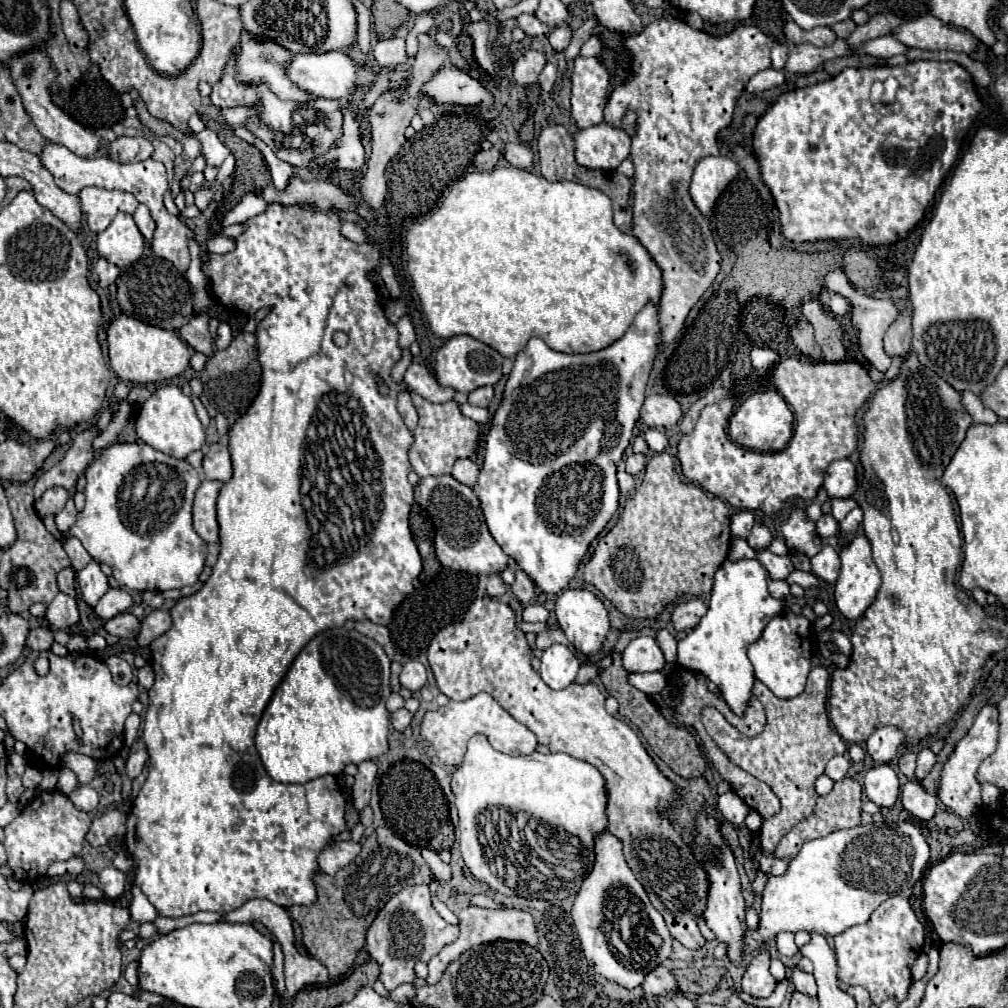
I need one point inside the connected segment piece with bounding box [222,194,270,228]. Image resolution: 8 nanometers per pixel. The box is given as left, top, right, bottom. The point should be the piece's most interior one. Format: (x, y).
(252, 205)

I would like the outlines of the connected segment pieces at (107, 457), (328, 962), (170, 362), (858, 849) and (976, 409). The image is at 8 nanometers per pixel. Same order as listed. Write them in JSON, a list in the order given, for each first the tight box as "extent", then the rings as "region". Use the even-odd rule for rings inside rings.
[{"extent":[68,442,206,592],"region":[[[116,442],[104,448],[92,460],[92,464],[86,468],[86,506],[78,514],[78,520],[68,534],[76,536],[98,564],[108,564],[120,586],[138,592],[164,592],[196,584],[200,572],[204,570],[206,542],[192,528],[192,500],[202,480],[186,460],[166,456],[158,450],[154,452],[154,458],[148,458],[146,452],[152,452],[146,444]]]},{"extent":[288,828,432,980],"region":[[[376,828],[374,834],[370,834],[368,838],[362,840],[362,852],[344,870],[340,870],[336,876],[316,874],[314,880],[316,880],[316,886],[318,886],[316,904],[312,904],[312,906],[292,906],[292,908],[288,908],[288,914],[290,914],[292,920],[296,920],[302,926],[304,944],[306,944],[308,952],[328,968],[332,980],[340,980],[344,974],[350,972],[360,948],[364,946],[366,932],[368,932],[370,924],[374,922],[378,910],[394,894],[398,894],[402,888],[406,888],[410,884],[428,884],[432,880],[432,872],[430,872],[428,864],[424,862],[424,858],[420,856],[420,852],[416,848],[412,848],[410,844],[400,840],[398,836],[394,836],[394,832],[390,828]]]},{"extent":[108,314,190,386],"region":[[[124,314],[108,326],[108,356],[112,370],[124,382],[148,384],[148,386],[180,376],[190,364],[188,346],[172,330],[148,326]]]},{"extent":[750,822,930,944],"region":[[[896,822],[896,824],[860,824],[850,830],[836,830],[824,838],[810,840],[802,846],[802,850],[788,862],[788,870],[782,876],[768,876],[766,888],[762,892],[760,904],[760,922],[754,930],[750,930],[752,938],[758,944],[774,940],[780,932],[818,932],[822,936],[836,936],[848,930],[850,926],[864,924],[872,910],[876,910],[890,896],[900,894],[906,888],[912,888],[928,868],[930,848],[920,834],[920,830],[912,822]]]},{"extent":[962,392,1000,424],"region":[[[962,392],[962,406],[968,410],[968,414],[972,416],[974,422],[982,422],[982,424],[996,424],[1000,418],[988,410],[982,400],[974,394],[974,392]]]}]

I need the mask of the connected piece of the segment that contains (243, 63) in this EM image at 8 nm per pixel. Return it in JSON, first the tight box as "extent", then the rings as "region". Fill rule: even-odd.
{"extent":[234,30,316,104],"region":[[[242,30],[240,34],[240,42],[234,48],[236,52],[236,64],[234,64],[234,76],[240,84],[246,86],[258,86],[258,84],[266,84],[270,88],[270,92],[274,92],[280,100],[290,100],[290,102],[298,102],[298,104],[306,104],[310,100],[316,100],[310,92],[298,88],[292,80],[288,80],[286,76],[286,64],[294,58],[294,52],[282,48],[280,44],[274,44],[272,40],[254,40],[254,36],[250,36],[250,32]]]}

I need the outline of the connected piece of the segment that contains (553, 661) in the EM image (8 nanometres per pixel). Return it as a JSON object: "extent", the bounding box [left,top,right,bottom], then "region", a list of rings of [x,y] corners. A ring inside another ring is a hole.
{"extent":[540,644,580,690],"region":[[[552,644],[542,652],[540,660],[540,678],[554,690],[570,686],[580,668],[578,656],[564,644]]]}

